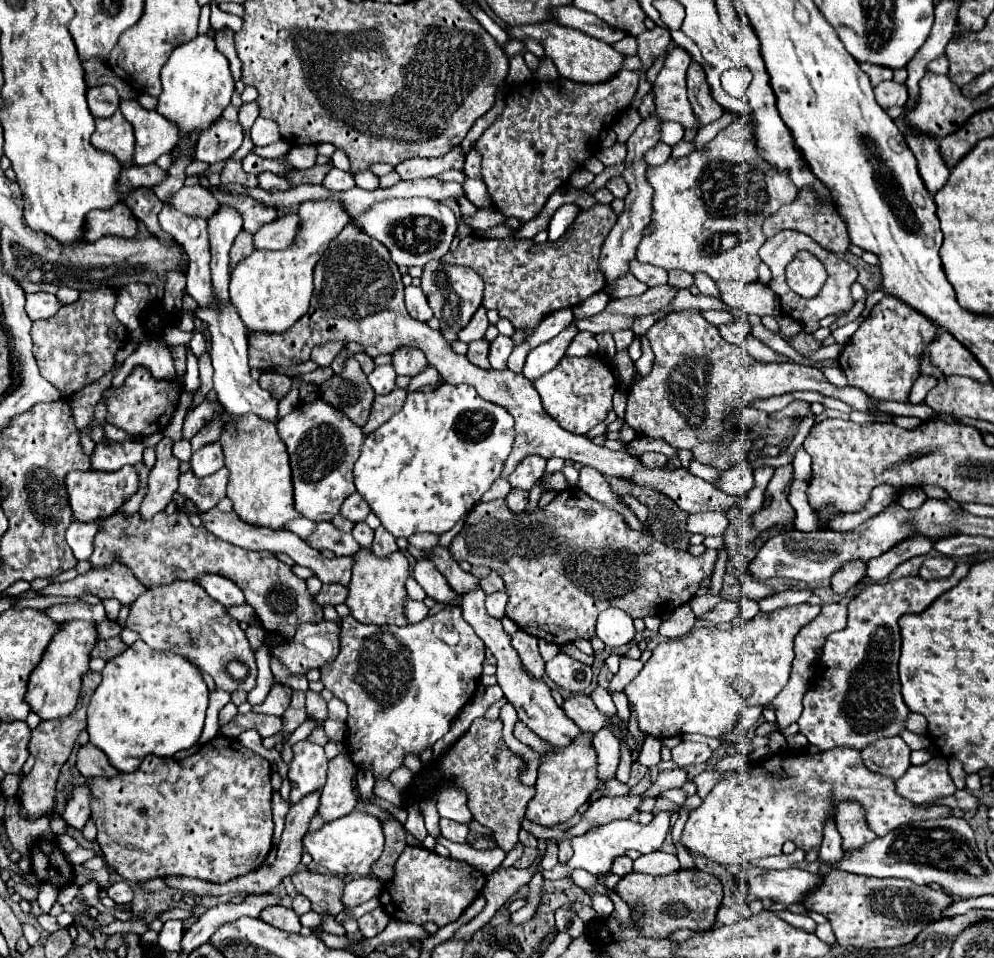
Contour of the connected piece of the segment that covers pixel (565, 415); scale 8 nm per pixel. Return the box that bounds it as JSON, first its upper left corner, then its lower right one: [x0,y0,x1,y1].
[533,356,617,434]

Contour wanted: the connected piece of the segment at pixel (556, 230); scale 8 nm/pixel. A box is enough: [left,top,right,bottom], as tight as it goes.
[549,204,579,242]

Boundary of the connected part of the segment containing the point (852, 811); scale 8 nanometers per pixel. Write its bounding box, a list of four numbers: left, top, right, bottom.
[837,800,875,850]

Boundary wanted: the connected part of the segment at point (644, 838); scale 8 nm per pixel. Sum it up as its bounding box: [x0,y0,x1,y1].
[543,812,671,880]

